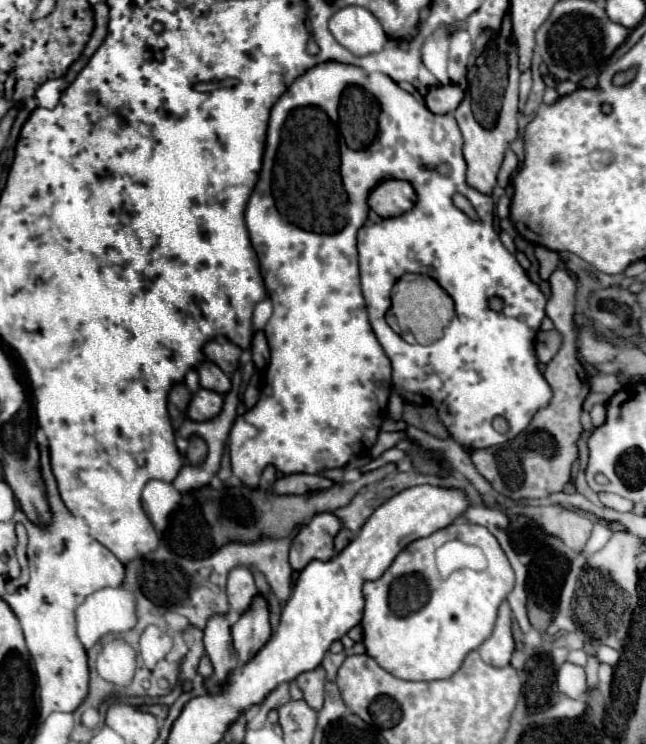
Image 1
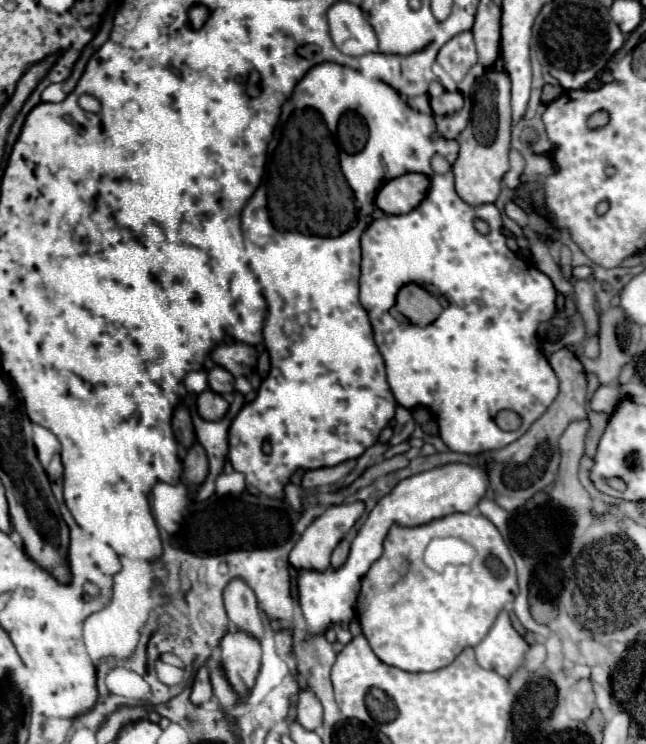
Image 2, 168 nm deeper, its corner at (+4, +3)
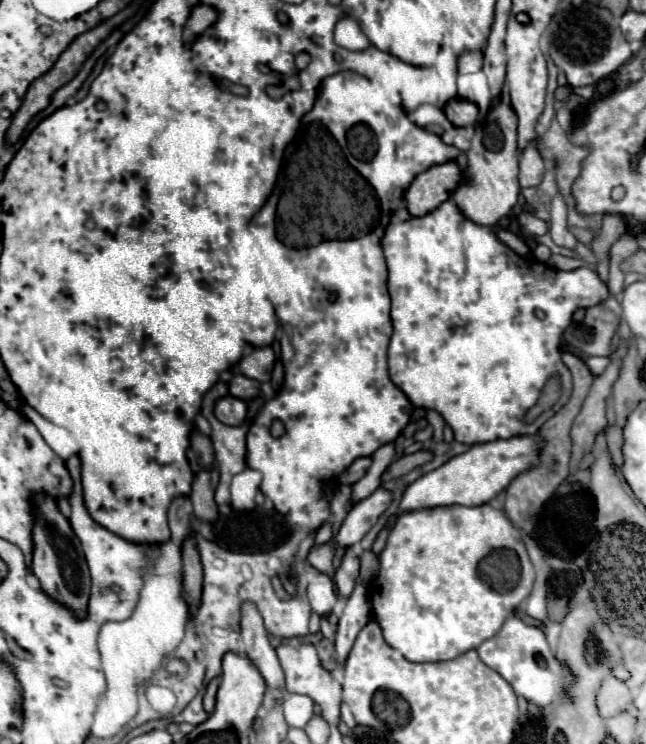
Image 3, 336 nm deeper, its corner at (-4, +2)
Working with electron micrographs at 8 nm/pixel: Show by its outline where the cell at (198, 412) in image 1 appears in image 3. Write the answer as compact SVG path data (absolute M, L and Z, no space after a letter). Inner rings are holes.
M226 395L226 397L218 399L216 409L214 409L216 417L222 423L228 423L228 425L242 425L242 421L246 419L246 411L248 411L246 401L236 399L232 395Z

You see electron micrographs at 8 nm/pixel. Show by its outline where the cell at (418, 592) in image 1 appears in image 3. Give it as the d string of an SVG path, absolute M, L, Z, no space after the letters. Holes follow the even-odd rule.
M488 503L478 507L450 505L406 511L398 515L380 553L380 571L370 585L374 619L378 619L384 639L408 661L448 661L500 631L510 613L528 597L534 583L534 567L528 559L520 531L510 523L504 511Z

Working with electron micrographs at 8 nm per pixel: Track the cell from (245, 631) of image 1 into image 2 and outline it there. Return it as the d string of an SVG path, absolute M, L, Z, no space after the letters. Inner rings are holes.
M244 630L226 632L220 642L222 646L222 666L228 674L228 682L242 696L248 688L254 686L254 680L260 670L262 646L260 642Z

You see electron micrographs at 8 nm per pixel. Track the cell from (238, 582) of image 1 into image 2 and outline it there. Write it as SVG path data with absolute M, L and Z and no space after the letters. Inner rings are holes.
M232 578L224 588L224 606L234 628L244 630L258 640L262 638L264 624L260 620L258 600L252 588L242 578Z

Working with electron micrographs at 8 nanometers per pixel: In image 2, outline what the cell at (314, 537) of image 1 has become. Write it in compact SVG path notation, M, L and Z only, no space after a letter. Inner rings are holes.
M362 502L330 506L300 536L290 552L290 564L296 570L304 566L312 566L312 570L328 570L332 550L336 548L340 538L344 538L344 534L354 526L362 512Z

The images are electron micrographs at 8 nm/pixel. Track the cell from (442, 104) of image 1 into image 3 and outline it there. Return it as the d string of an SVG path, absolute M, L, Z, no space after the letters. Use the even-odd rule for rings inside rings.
M452 99L446 103L444 113L448 117L448 121L456 127L468 127L474 125L478 119L478 107L470 101L464 99Z

